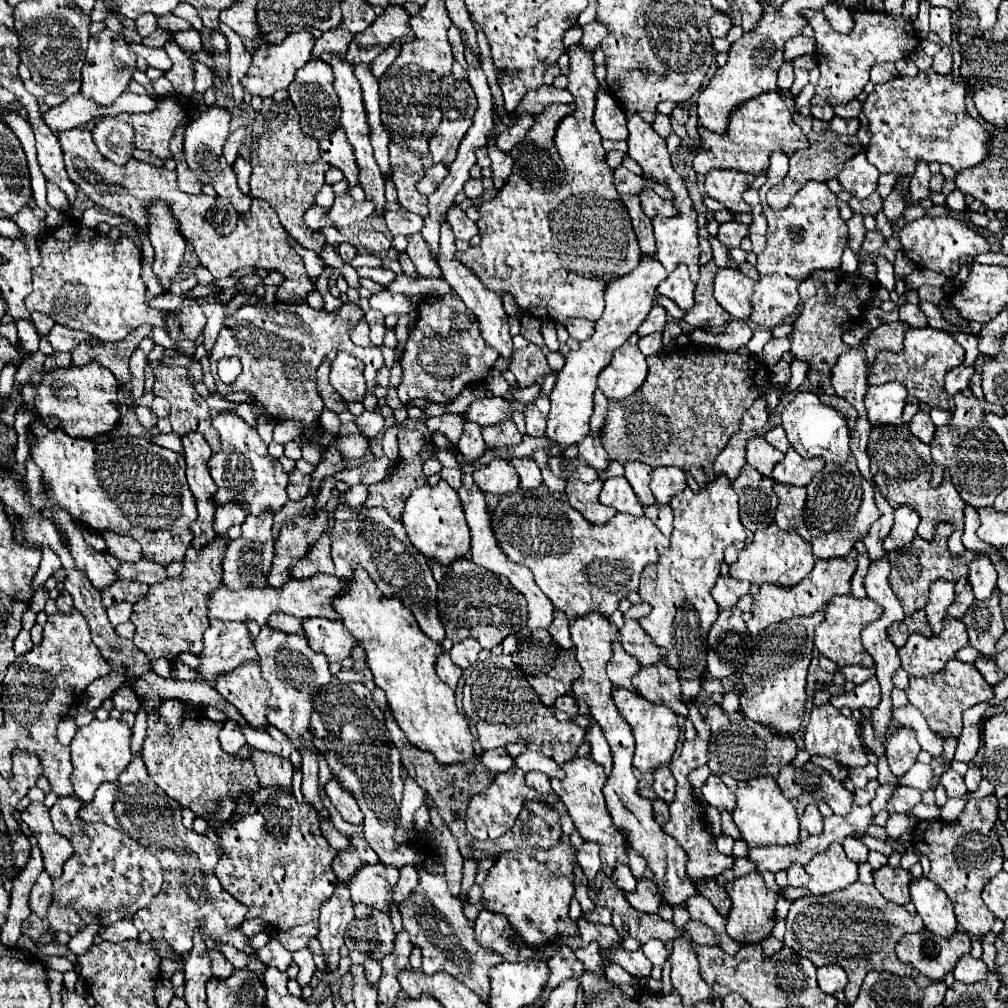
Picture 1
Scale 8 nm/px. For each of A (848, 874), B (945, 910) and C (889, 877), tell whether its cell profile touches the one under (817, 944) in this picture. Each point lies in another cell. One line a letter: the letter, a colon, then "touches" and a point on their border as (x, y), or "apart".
A: touches (833, 891)
B: touches (921, 919)
C: touches (885, 897)

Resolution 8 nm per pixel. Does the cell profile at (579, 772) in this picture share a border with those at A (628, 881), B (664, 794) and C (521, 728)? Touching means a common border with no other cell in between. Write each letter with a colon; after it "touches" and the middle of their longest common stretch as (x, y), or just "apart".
A: touches (621, 863)
B: apart
C: touches (568, 760)

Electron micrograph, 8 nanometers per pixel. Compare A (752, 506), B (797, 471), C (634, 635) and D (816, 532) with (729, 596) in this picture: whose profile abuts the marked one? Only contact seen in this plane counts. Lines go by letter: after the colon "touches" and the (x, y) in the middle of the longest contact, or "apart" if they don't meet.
A: apart
B: apart
C: apart
D: apart

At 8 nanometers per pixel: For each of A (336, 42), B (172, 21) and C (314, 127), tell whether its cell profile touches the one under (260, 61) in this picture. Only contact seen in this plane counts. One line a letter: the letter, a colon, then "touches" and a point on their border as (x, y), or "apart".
A: touches (312, 47)
B: apart
C: touches (296, 72)

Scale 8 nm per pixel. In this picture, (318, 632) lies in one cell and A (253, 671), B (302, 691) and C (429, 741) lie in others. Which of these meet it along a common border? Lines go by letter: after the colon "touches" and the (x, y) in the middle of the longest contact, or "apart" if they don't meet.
A: apart
B: touches (315, 649)
C: touches (349, 631)

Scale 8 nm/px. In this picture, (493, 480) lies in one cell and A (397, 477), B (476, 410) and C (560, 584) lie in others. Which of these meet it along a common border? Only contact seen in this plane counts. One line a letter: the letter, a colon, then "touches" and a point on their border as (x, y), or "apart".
A: apart
B: apart
C: touches (509, 493)

